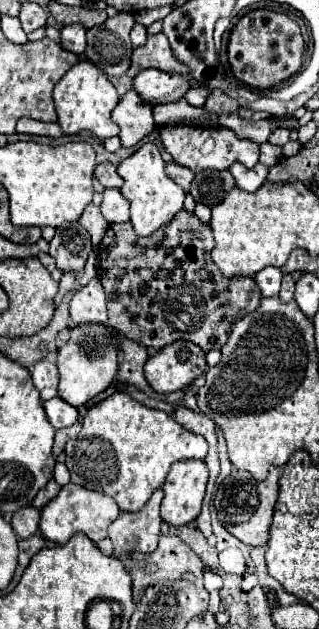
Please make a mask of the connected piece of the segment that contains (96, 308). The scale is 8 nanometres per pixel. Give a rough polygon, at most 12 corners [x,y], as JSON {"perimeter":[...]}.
{"perimeter":[[98,278],[70,302],[72,328],[108,324],[106,294]]}

